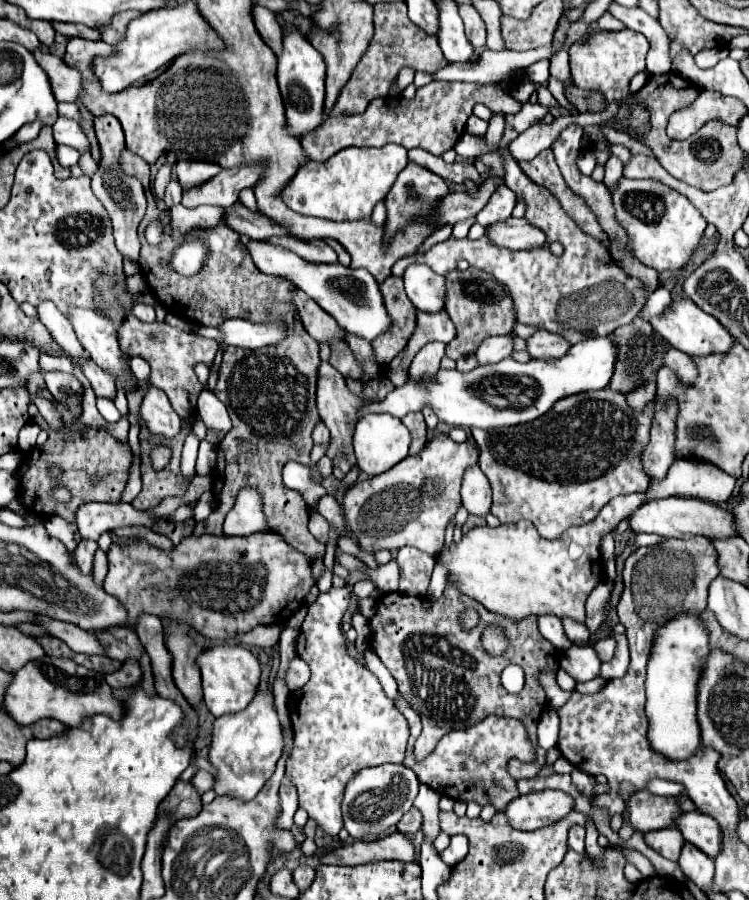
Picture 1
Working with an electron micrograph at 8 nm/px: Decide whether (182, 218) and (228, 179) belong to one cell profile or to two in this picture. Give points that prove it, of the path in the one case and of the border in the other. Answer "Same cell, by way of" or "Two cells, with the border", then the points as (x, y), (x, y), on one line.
Two cells, with the border (181, 203), (183, 206), (185, 206), (185, 208), (197, 208), (197, 206), (211, 205), (226, 208), (227, 210)

